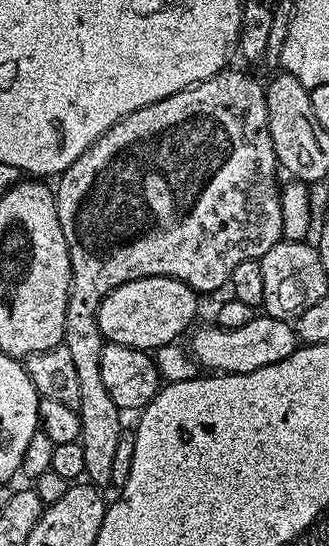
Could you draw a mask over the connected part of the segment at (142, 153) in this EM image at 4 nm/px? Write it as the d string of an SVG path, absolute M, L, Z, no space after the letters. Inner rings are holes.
M226 70L215 74L211 78L207 78L203 82L199 82L195 86L191 86L187 90L183 90L179 94L171 94L171 98L163 98L159 102L155 102L151 106L143 106L138 112L127 114L119 122L115 122L115 126L111 126L111 130L107 130L94 144L83 154L79 154L79 158L75 158L75 162L71 162L71 166L65 172L62 172L55 184L55 195L57 197L57 213L59 214L59 226L63 226L63 238L67 238L67 250L71 258L71 286L69 287L69 297L67 298L67 318L65 319L65 338L63 347L71 350L71 358L75 361L75 370L79 373L79 415L81 418L81 439L80 444L83 446L83 462L85 463L85 476L88 483L94 486L105 486L109 484L111 478L111 466L115 462L115 446L119 446L119 438L123 431L121 425L122 409L115 406L115 402L111 402L111 394L107 394L107 386L103 386L103 374L99 374L99 358L101 357L101 349L103 341L101 331L97 325L97 311L103 302L103 298L107 298L107 294L111 294L111 290L115 290L119 286L123 286L127 282L135 282L139 278L151 278L152 276L166 276L167 278L175 278L181 280L187 286L191 286L193 291L198 294L208 294L219 290L223 285L229 283L231 274L235 274L235 266L239 266L248 260L260 260L263 254L267 254L267 250L271 250L271 246L275 246L283 238L283 210L281 209L281 194L279 191L279 183L277 184L277 172L279 173L279 165L277 163L277 155L275 154L275 146L271 142L271 130L267 126L267 102L265 101L264 83L260 84L253 76L248 76L245 72L232 72Z

